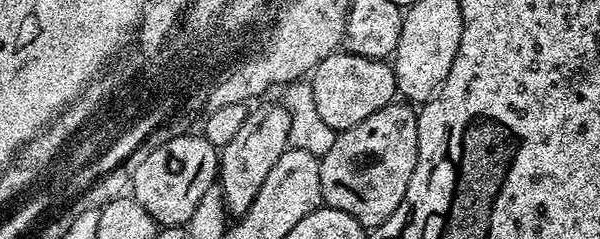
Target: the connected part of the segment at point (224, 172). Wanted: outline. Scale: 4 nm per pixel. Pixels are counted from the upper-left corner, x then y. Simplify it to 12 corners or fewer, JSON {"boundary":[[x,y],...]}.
{"boundary":[[253,107],[219,149],[224,207],[243,216],[289,148],[288,110]]}

